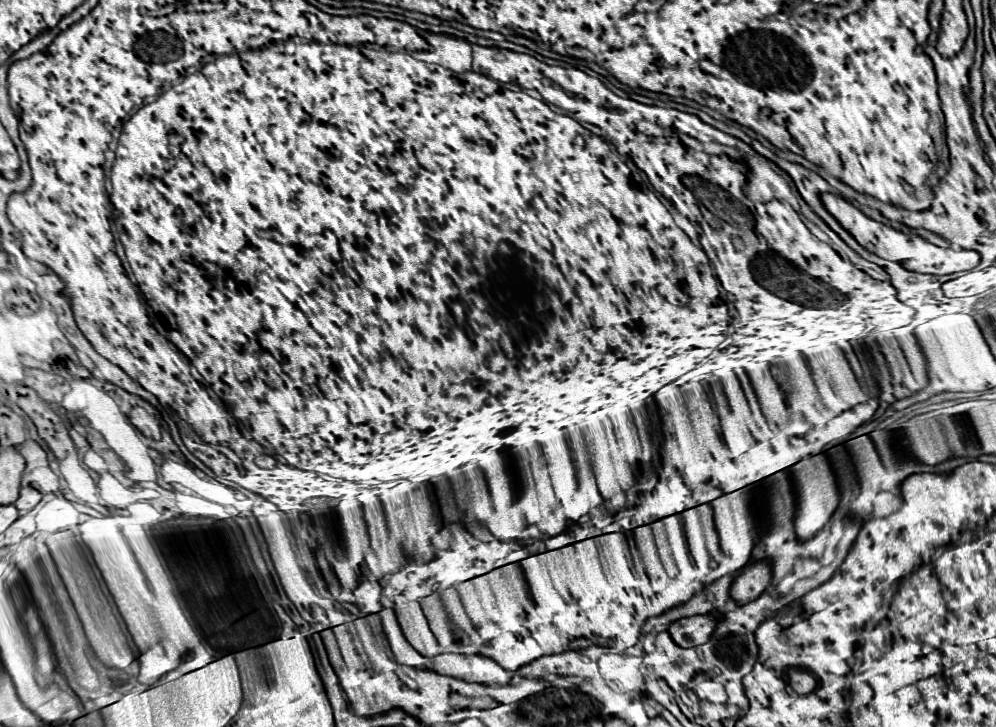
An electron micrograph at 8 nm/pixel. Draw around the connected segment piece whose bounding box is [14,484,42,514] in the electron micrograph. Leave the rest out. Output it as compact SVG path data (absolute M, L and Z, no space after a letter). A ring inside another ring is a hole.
M26 484L26 486L20 488L20 496L18 496L18 500L14 502L14 506L24 514L24 512L32 510L40 500L42 500L42 494L40 494L36 488L32 488L30 484Z

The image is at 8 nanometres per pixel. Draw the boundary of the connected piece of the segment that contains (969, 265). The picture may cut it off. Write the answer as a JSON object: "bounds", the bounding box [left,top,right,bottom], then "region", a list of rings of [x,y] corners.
{"bounds":[822,194,980,274],"region":[[[822,194],[822,202],[824,202],[826,210],[840,222],[840,226],[846,228],[858,240],[860,246],[864,246],[866,250],[874,252],[880,258],[894,260],[894,262],[902,264],[906,270],[914,270],[914,272],[922,272],[922,274],[954,274],[954,272],[962,272],[962,270],[972,270],[980,264],[978,252],[938,248],[938,246],[930,244],[928,240],[920,238],[918,234],[902,234],[902,232],[894,230],[892,226],[880,224],[880,222],[864,216],[856,206],[852,206],[850,202],[846,202],[840,196]]]}

